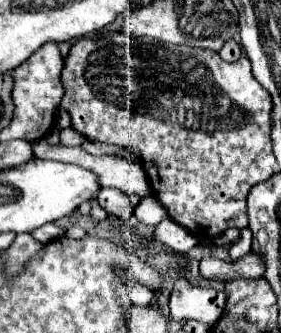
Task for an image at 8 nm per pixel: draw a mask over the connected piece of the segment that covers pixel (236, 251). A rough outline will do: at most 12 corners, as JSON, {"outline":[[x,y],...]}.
{"outline":[[242,229],[240,239],[232,243],[230,257],[244,257],[250,253],[252,233]]}

